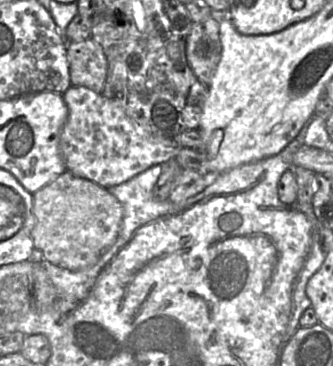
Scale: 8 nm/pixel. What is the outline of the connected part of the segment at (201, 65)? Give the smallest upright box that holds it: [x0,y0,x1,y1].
[186,17,221,86]

